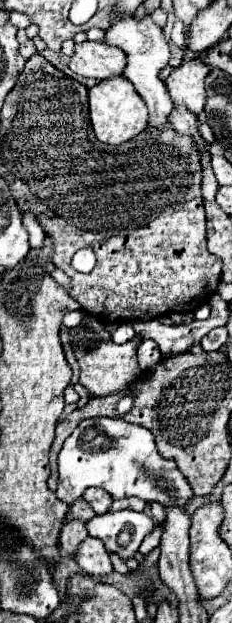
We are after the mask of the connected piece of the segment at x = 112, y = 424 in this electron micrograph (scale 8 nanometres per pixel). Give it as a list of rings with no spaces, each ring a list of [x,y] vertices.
[[[96,417],[84,423],[92,423],[92,429],[74,429],[58,455],[60,481],[56,497],[66,505],[72,505],[78,497],[82,497],[88,487],[104,487],[114,499],[134,495],[148,503],[158,501],[164,507],[186,505],[186,501],[194,495],[174,461],[160,457],[154,437],[146,427],[114,417]]]

